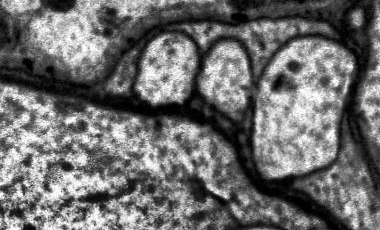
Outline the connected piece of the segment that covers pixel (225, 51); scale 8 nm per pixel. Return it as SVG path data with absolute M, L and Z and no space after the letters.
M220 39L212 45L208 55L204 55L202 59L202 69L196 77L196 89L208 105L226 115L230 121L240 123L244 119L246 109L250 107L254 79L248 53L244 51L244 47L240 47L240 43L236 43L236 39Z

